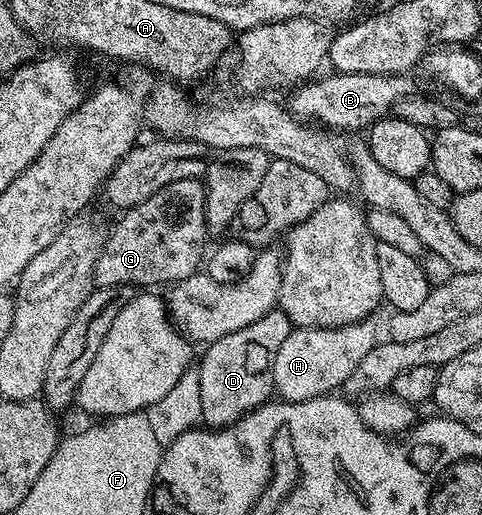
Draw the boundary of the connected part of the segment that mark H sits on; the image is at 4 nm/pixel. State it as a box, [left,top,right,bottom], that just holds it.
[274,322,380,403]

